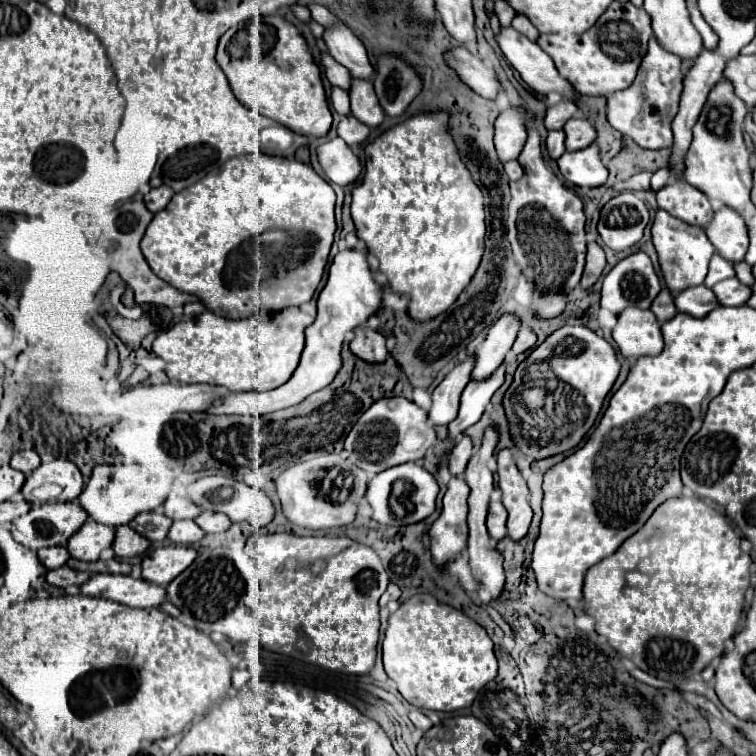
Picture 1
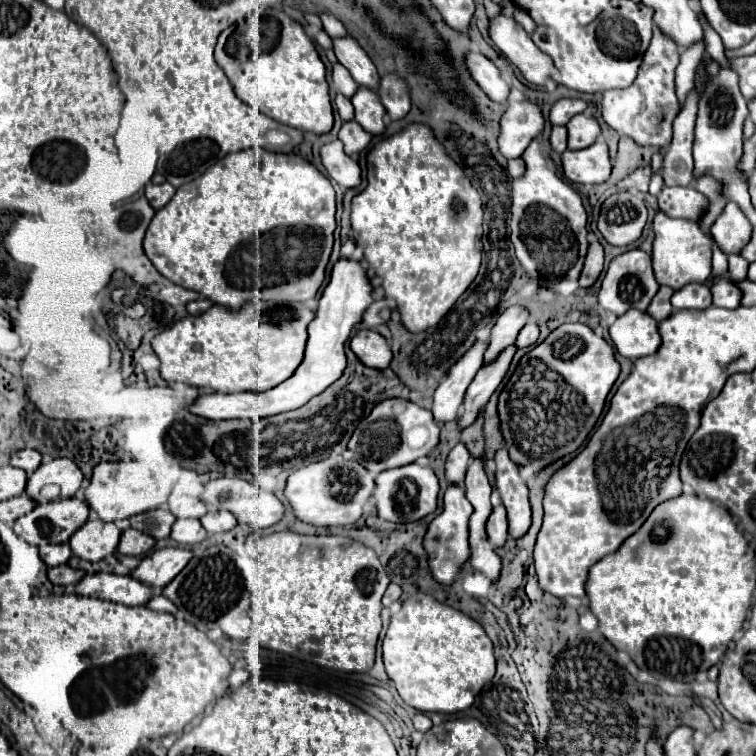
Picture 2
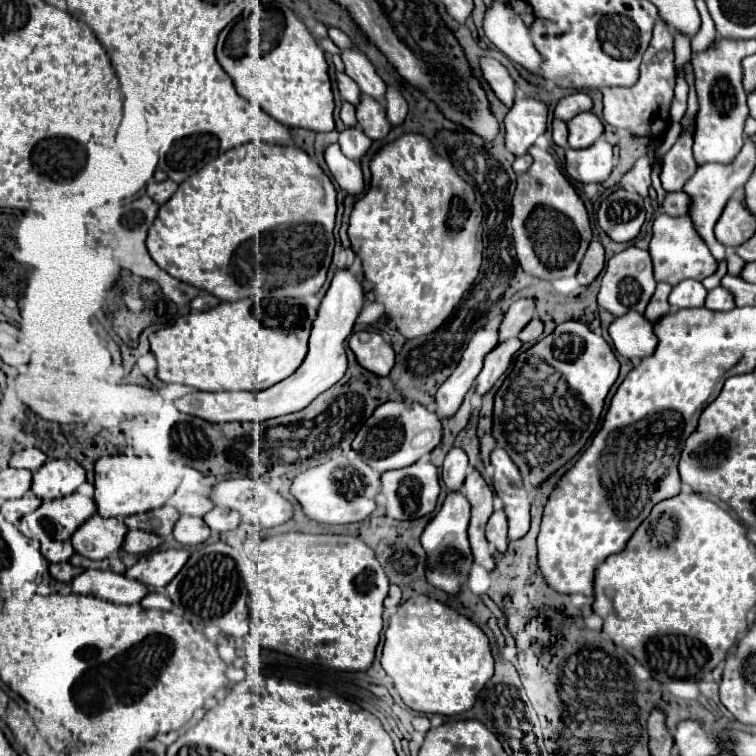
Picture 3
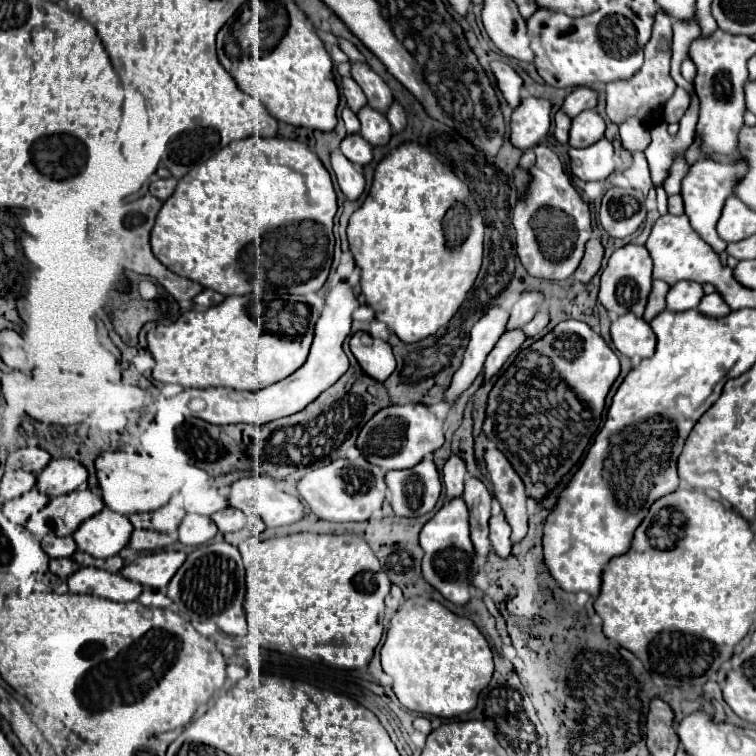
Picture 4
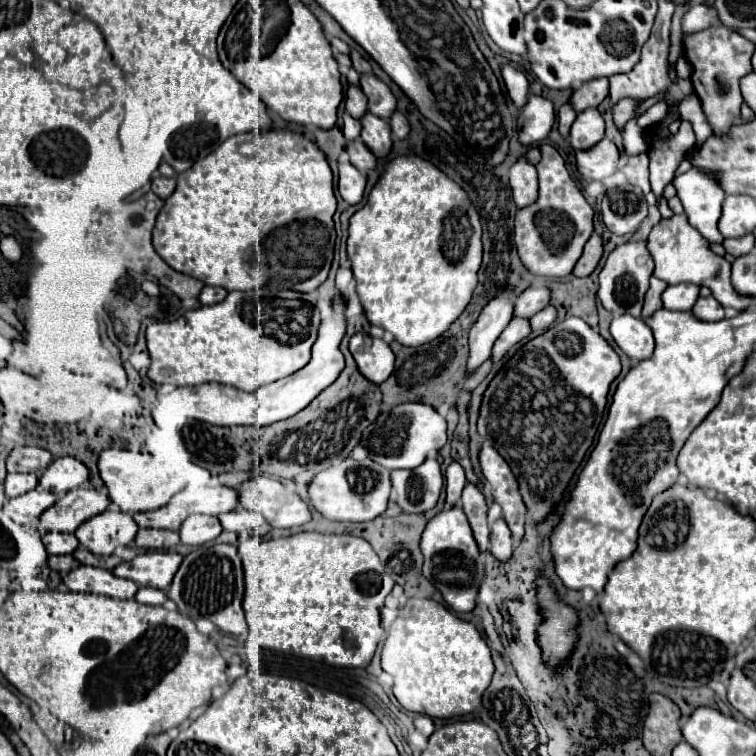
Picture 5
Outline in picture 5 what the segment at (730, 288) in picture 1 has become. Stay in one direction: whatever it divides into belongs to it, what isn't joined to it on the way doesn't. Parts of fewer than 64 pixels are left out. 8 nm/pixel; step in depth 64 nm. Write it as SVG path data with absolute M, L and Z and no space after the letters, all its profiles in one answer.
M708 296L708 298L698 298L698 302L692 308L692 314L704 322L718 322L724 318L724 308L722 304L718 304L718 300Z

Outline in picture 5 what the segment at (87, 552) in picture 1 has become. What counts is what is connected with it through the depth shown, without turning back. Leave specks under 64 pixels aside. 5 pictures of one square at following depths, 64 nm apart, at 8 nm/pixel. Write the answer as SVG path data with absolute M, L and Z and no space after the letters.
M106 510L90 520L86 520L74 534L84 548L94 554L112 554L118 546L128 546L134 542L138 524L130 514Z

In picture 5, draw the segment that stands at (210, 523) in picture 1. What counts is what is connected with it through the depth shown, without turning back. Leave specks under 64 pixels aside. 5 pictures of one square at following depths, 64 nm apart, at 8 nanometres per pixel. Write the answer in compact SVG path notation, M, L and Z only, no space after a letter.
M236 508L234 512L222 514L222 516L218 516L218 518L220 518L224 530L242 532L242 530L248 530L248 528L250 528L250 512L244 510L244 508Z

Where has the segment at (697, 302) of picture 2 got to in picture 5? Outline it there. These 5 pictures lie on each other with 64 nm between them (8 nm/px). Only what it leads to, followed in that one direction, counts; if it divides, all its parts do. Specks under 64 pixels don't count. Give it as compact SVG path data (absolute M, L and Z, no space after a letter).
M676 284L676 286L668 286L662 292L664 308L668 308L668 310L680 310L680 312L692 310L692 306L698 300L698 292L700 292L700 288L696 284Z

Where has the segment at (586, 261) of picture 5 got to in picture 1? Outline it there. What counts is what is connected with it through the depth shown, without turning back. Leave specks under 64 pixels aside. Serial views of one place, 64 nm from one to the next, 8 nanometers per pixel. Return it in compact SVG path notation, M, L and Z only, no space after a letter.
M590 242L588 244L588 254L586 254L586 268L580 280L580 288L590 288L598 282L598 278L602 276L606 266L606 258L604 258L604 250L598 242Z

